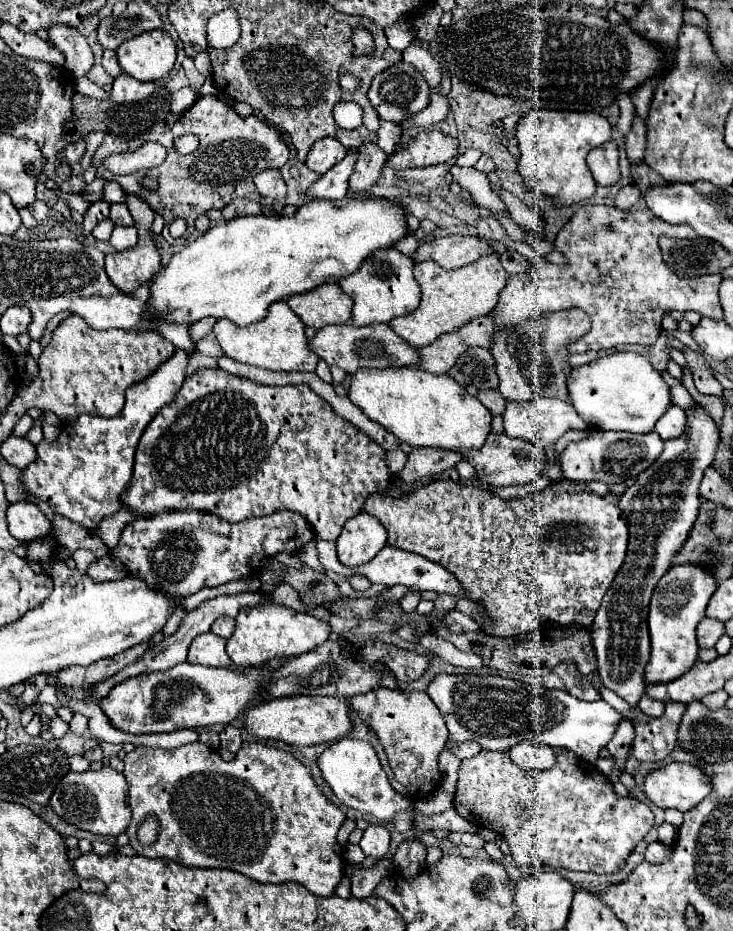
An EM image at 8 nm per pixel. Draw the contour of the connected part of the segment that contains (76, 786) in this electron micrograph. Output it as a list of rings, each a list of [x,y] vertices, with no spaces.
[[[102,766],[98,772],[68,772],[60,786],[56,786],[50,798],[52,810],[64,818],[68,824],[100,834],[100,836],[118,836],[126,832],[130,824],[130,806],[128,806],[128,784],[122,772],[116,772],[112,766]]]

